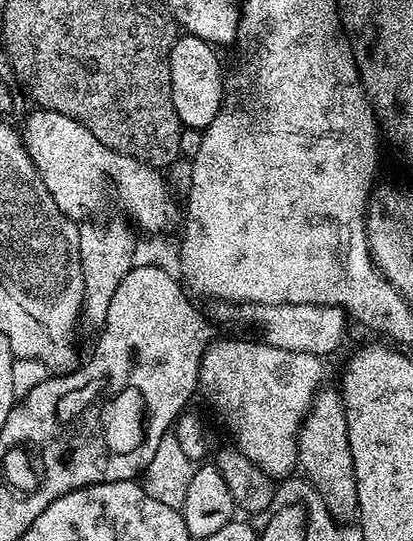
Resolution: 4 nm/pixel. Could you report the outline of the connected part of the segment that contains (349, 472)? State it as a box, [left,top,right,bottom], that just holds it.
[298,388,359,523]

